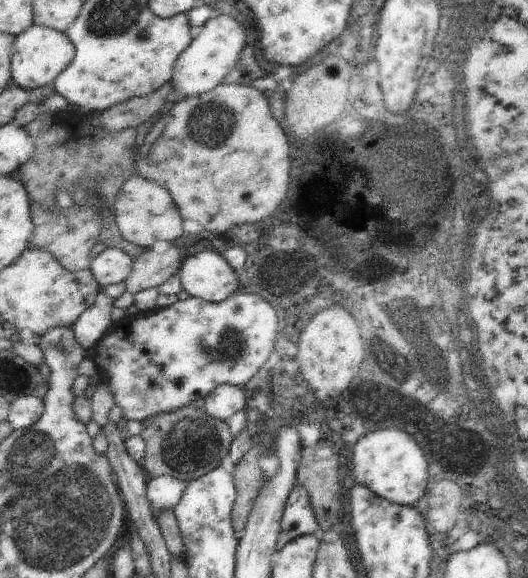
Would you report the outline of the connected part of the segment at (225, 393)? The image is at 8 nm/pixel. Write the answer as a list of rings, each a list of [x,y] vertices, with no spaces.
[[[231,384],[218,385],[205,397],[203,409],[211,416],[227,421],[246,406],[244,391]]]

